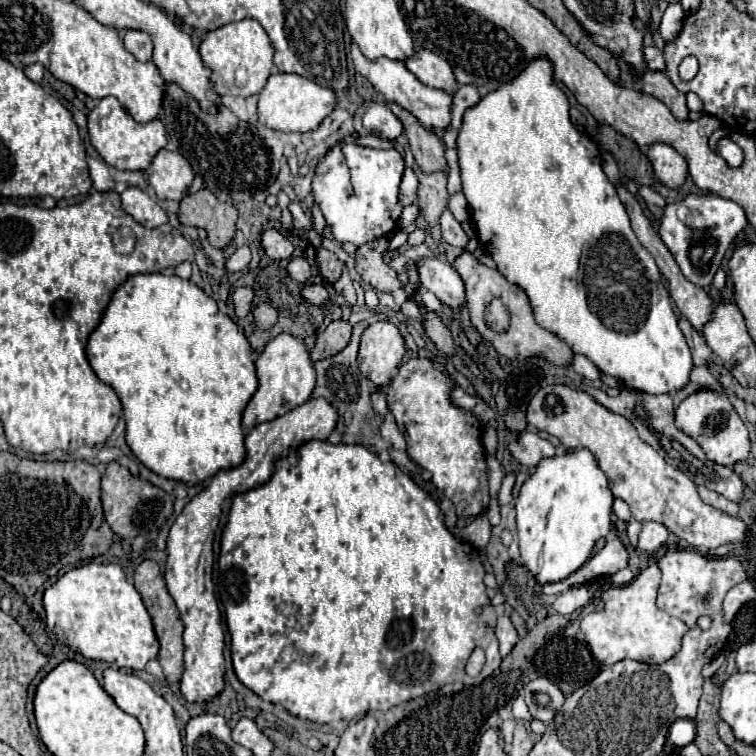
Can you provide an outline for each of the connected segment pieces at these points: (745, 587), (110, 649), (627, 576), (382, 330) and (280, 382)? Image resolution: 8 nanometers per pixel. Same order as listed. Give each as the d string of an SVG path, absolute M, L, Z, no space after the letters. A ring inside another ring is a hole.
M743 581L743 583L735 585L723 601L723 619L725 619L725 623L731 623L737 615L737 611L753 599L755 599L755 589L749 581Z
M87 563L67 571L43 593L47 627L59 641L81 653L85 659L119 663L131 671L143 671L159 655L159 639L141 595L127 581L119 565Z
M621 569L621 571L617 571L611 579L613 579L613 585L625 587L625 585L629 585L629 583L635 579L635 575L631 573L631 569Z
M377 321L363 331L359 347L359 369L375 385L385 387L391 381L403 355L403 335L391 321Z
M281 333L273 337L261 357L257 359L257 379L259 379L259 389L251 397L249 405L243 411L243 427L253 429L259 423L273 421L275 417L295 409L297 405L305 403L317 383L317 375L313 369L313 361L309 357L309 351L303 343L303 339L297 339L289 333Z

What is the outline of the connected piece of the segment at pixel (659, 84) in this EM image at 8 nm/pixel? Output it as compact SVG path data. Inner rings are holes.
M647 71L641 75L641 91L653 95L655 99L659 99L661 103L665 103L669 107L669 111L681 119L687 121L689 119L689 109L685 103L685 95L679 93L673 83L669 81L669 77L661 71Z

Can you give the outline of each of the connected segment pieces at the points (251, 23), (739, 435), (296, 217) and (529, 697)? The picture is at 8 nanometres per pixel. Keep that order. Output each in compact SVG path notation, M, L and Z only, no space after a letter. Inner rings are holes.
M241 19L237 23L223 25L215 31L209 31L203 39L199 53L203 63L213 69L211 85L219 95L237 95L251 97L261 93L265 87L275 63L273 63L273 45L265 29L255 19Z
M701 389L693 395L689 395L687 399L681 401L681 405L675 411L675 425L689 437L693 437L701 449L705 451L705 455L725 467L733 467L735 463L745 463L749 459L749 451L751 451L751 441L749 441L749 433L745 423L739 419L737 411L733 409L733 405L729 403L729 399L721 393L709 391L709 389Z
M291 202L289 210L291 215L293 215L293 225L295 225L295 229L309 229L309 227L313 227L311 221L305 217L305 213L303 213L299 204Z
M537 677L527 683L523 687L523 699L529 707L529 713L543 723L549 723L565 701L561 689L547 677Z

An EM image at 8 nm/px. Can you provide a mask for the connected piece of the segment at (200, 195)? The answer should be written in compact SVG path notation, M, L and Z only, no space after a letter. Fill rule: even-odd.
M209 189L185 195L181 199L177 217L181 225L205 229L209 235L209 243L213 247L223 249L235 237L237 209L233 205L217 201L217 197Z

